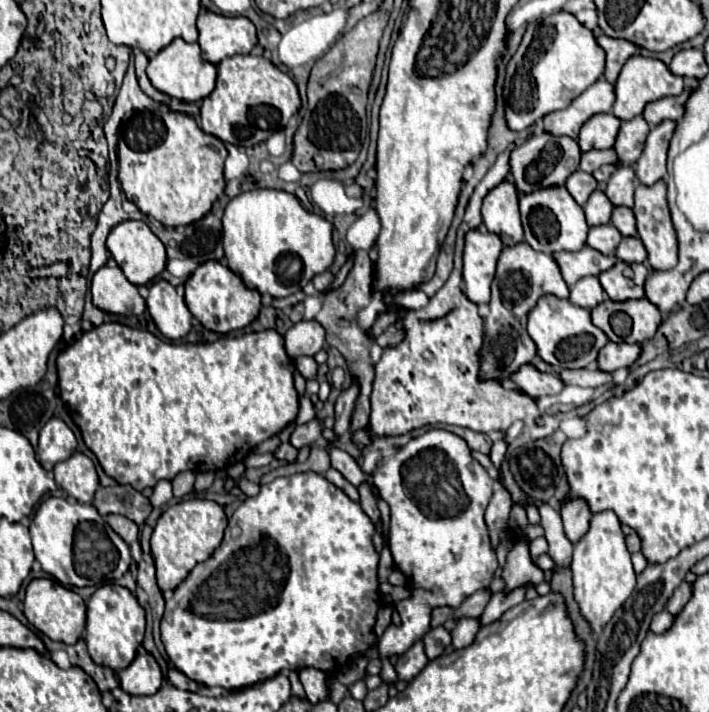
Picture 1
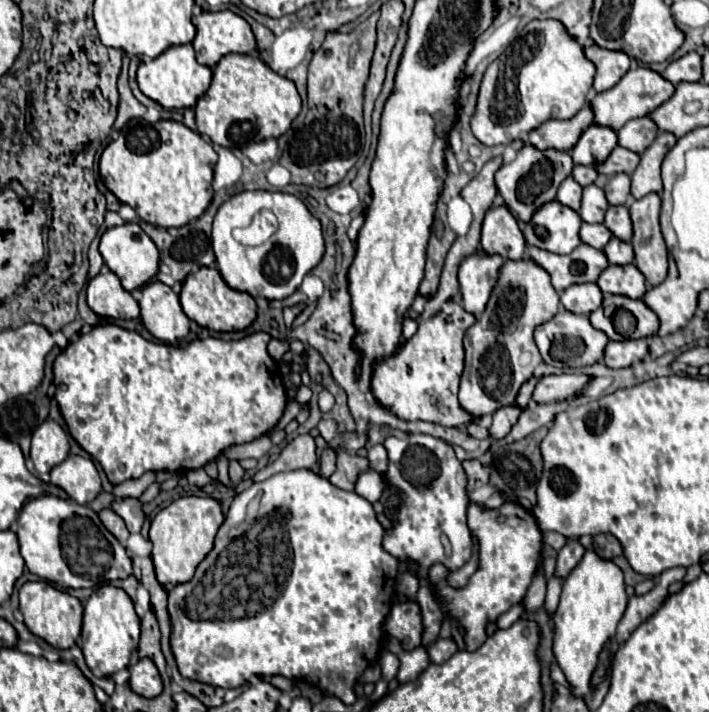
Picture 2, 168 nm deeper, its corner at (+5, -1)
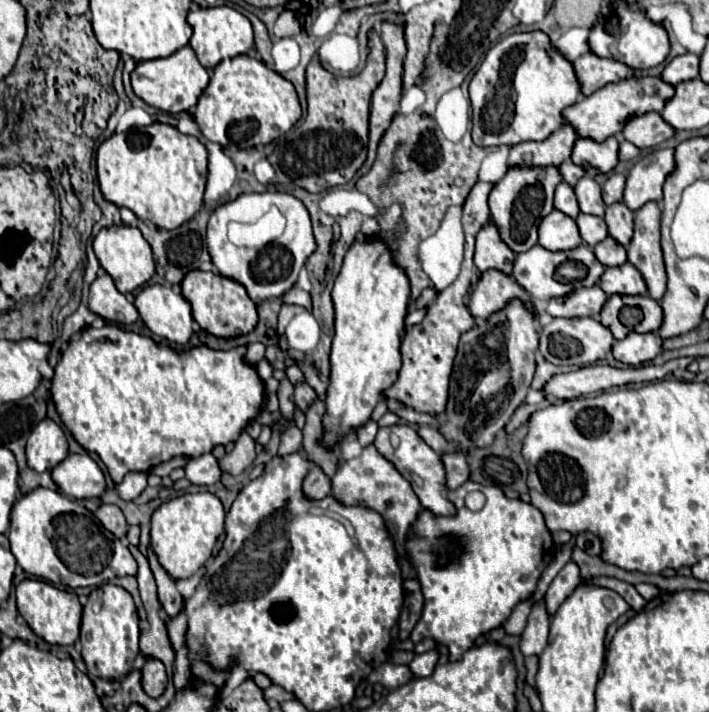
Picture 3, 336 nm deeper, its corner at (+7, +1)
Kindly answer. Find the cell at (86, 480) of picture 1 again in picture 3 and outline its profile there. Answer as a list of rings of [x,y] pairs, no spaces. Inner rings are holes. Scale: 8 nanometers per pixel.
[[[85,453],[85,455],[67,455],[53,471],[53,481],[59,489],[73,499],[91,499],[101,497],[107,489],[105,475],[101,467]]]

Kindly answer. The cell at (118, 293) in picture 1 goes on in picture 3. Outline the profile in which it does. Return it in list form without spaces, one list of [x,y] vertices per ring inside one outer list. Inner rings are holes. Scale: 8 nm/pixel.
[[[105,273],[101,277],[97,277],[91,283],[91,291],[89,291],[89,309],[107,319],[109,323],[135,323],[139,319],[139,313],[135,309],[135,305],[131,305],[123,293],[117,291],[113,279]]]

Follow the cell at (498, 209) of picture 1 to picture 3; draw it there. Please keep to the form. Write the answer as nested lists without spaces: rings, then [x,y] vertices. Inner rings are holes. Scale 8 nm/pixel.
[[[493,223],[485,225],[477,233],[477,243],[475,243],[477,277],[481,277],[489,269],[497,269],[505,275],[511,275],[513,261],[515,261],[515,253],[501,241],[497,227]]]

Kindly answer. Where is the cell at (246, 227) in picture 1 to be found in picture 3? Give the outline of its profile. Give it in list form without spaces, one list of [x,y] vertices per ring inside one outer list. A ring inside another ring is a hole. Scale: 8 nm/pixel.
[[[247,193],[247,195],[239,195],[235,201],[229,201],[221,207],[217,207],[211,213],[209,219],[209,227],[207,227],[207,251],[213,259],[213,265],[217,267],[217,271],[223,277],[235,279],[237,283],[241,283],[249,297],[259,303],[271,297],[281,297],[285,295],[297,281],[297,275],[301,271],[301,267],[305,265],[307,257],[315,251],[315,237],[313,237],[313,229],[311,229],[311,219],[309,219],[309,211],[305,209],[305,205],[289,195],[289,193]],[[259,203],[261,203],[261,211],[263,211],[263,203],[267,207],[275,205],[281,215],[287,219],[287,227],[283,231],[283,237],[279,237],[275,243],[267,245],[265,249],[257,251],[257,249],[247,249],[247,247],[237,247],[227,239],[227,223],[229,221],[247,221],[247,211],[259,211]]]

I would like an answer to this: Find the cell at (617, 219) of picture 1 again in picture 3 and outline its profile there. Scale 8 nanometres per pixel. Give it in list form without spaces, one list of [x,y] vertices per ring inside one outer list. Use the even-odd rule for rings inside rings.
[[[613,203],[605,207],[605,223],[609,227],[609,235],[627,247],[633,237],[633,211],[625,203]]]

